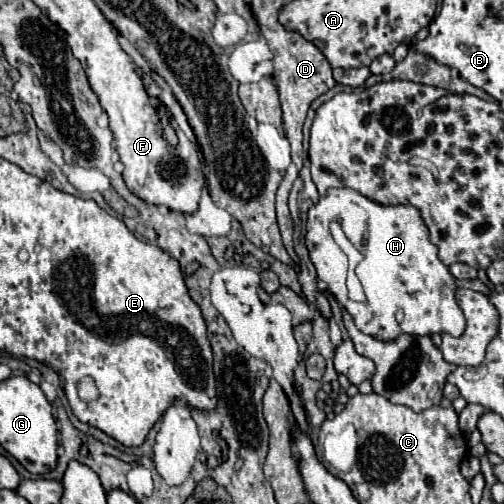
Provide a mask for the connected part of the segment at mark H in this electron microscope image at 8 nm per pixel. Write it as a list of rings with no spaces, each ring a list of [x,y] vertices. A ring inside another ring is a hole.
[[[330,188],[326,196],[318,200],[308,212],[306,246],[316,266],[318,280],[328,284],[328,290],[338,298],[340,304],[354,316],[358,330],[372,334],[380,340],[394,340],[402,332],[412,336],[432,336],[450,332],[460,336],[464,328],[464,316],[456,304],[454,290],[469,288],[484,295],[492,293],[492,287],[479,278],[475,280],[454,280],[438,260],[438,250],[430,244],[428,228],[420,218],[420,212],[410,206],[382,206],[376,204],[350,188]],[[338,220],[348,240],[364,254],[358,268],[358,278],[364,286],[366,304],[348,298],[346,288],[346,266],[348,258],[330,234],[330,222]]]

